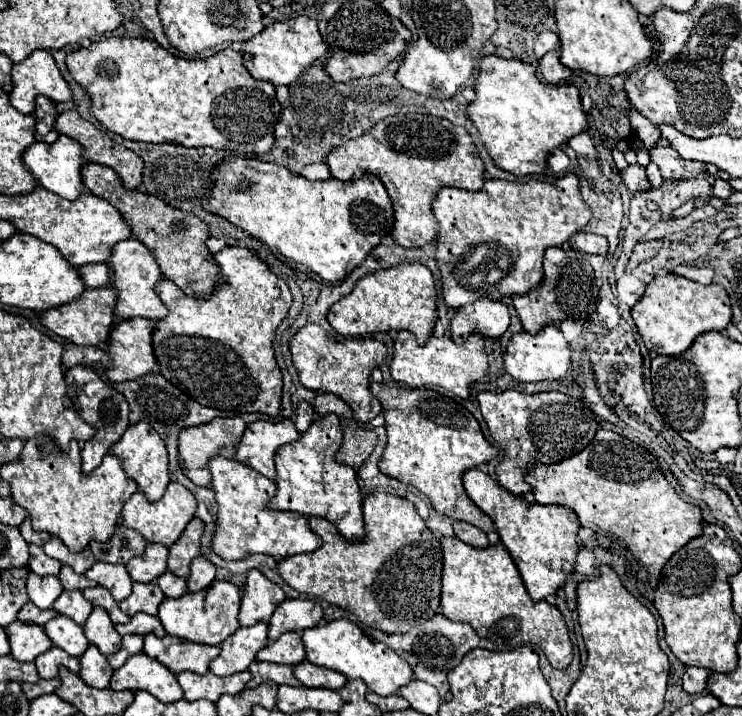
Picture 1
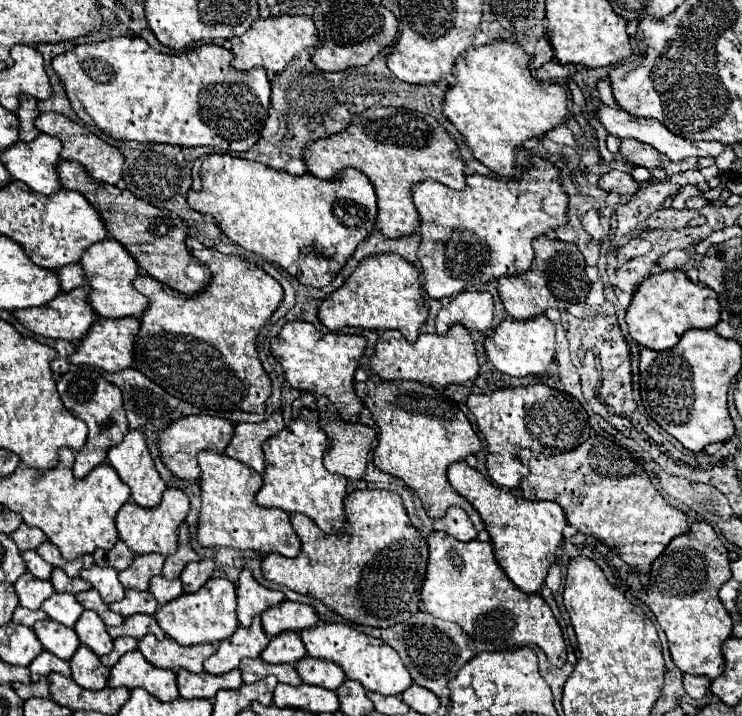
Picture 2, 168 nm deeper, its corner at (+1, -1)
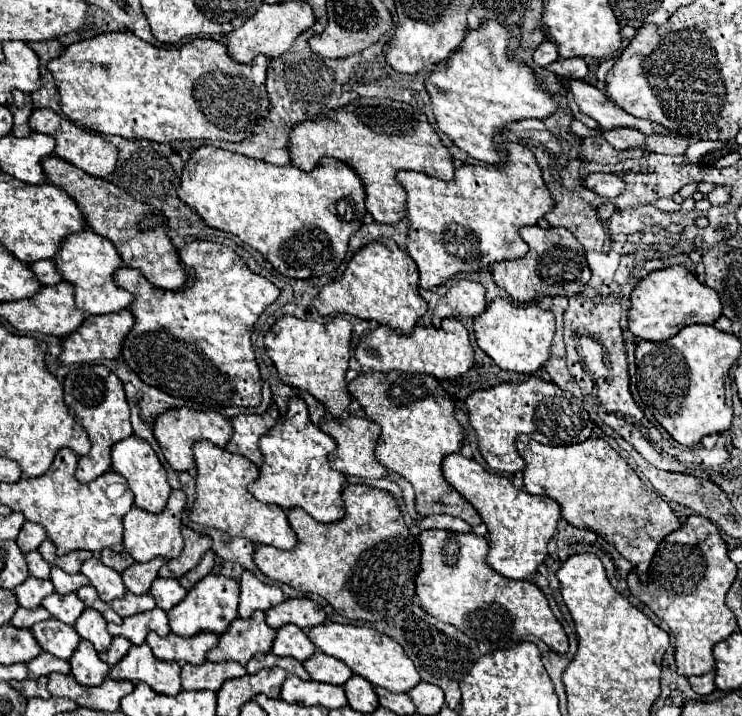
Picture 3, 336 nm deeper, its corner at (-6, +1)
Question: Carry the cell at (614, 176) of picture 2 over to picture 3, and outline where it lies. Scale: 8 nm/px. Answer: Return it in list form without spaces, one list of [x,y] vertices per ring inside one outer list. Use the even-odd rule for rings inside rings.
[[[587,174],[583,186],[605,198],[615,198],[625,190],[625,184],[617,174]]]

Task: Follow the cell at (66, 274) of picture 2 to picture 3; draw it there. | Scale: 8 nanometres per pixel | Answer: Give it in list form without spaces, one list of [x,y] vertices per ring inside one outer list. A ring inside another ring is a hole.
[[[51,260],[35,262],[29,268],[33,270],[33,274],[37,274],[37,280],[41,280],[41,284],[45,284],[45,286],[53,286],[53,282],[61,282],[63,280]]]

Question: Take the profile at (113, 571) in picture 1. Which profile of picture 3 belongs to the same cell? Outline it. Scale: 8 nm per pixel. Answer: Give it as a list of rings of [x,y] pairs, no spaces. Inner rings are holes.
[[[97,556],[89,558],[87,562],[83,562],[81,566],[81,574],[85,574],[91,582],[91,586],[97,590],[99,598],[103,602],[111,602],[115,598],[125,596],[125,586],[121,580],[121,574],[115,572],[113,568],[107,568],[101,560],[97,560]]]

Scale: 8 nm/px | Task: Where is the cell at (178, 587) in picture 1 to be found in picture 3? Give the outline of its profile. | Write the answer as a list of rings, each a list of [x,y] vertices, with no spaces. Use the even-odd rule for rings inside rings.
[[[157,578],[149,590],[149,594],[155,598],[157,602],[157,608],[169,612],[175,604],[179,604],[187,590],[179,584],[177,578]]]

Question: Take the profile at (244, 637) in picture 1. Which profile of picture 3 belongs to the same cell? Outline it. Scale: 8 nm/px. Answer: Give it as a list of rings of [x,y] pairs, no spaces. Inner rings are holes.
[[[257,610],[251,614],[249,620],[233,620],[229,630],[219,636],[219,644],[209,650],[209,662],[225,662],[235,660],[241,666],[249,662],[251,656],[257,652],[271,652],[275,638],[275,630],[265,624],[265,612]]]

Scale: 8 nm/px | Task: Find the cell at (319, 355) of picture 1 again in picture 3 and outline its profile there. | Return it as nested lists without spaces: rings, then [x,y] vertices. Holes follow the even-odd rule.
[[[281,316],[265,334],[263,344],[283,384],[307,390],[331,412],[333,418],[347,414],[351,400],[345,382],[345,372],[351,358],[351,322],[347,318],[335,316],[327,322],[315,322],[299,320],[295,316]]]

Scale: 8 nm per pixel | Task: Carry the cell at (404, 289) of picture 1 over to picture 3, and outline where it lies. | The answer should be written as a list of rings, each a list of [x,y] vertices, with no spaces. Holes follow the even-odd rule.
[[[381,238],[359,248],[347,262],[345,272],[321,288],[313,306],[319,316],[351,314],[375,320],[401,334],[411,334],[417,320],[427,312],[427,302],[419,296],[419,270],[411,256],[391,238]]]

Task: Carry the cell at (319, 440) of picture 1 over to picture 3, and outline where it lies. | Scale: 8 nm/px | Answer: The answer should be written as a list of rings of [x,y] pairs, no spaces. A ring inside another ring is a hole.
[[[291,398],[287,402],[287,414],[281,416],[277,420],[277,424],[259,440],[259,450],[263,454],[263,466],[259,468],[259,478],[249,486],[249,492],[259,500],[259,502],[265,502],[265,504],[277,504],[285,510],[289,508],[303,508],[307,514],[311,514],[317,522],[337,522],[343,518],[345,514],[345,508],[343,508],[343,500],[341,500],[341,490],[343,490],[343,476],[333,470],[329,466],[329,452],[335,450],[335,442],[333,438],[329,438],[325,432],[321,432],[311,420],[309,420],[309,414],[307,414],[307,408],[305,408],[305,402],[301,398]]]

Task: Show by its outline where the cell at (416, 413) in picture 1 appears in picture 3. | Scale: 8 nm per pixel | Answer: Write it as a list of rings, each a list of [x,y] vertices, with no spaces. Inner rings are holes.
[[[401,370],[387,374],[371,372],[359,374],[353,382],[347,384],[347,390],[363,406],[365,414],[381,426],[375,456],[379,464],[411,482],[415,490],[417,514],[449,514],[465,520],[471,526],[481,524],[477,510],[445,482],[441,472],[441,460],[447,454],[459,452],[465,434],[455,420],[453,400],[443,390],[439,380],[429,374],[407,374]]]

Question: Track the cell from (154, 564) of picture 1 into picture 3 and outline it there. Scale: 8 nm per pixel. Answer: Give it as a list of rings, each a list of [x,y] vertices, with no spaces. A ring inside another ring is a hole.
[[[155,558],[151,562],[145,562],[145,564],[133,564],[129,566],[121,576],[123,576],[123,584],[129,592],[133,594],[147,594],[153,580],[157,578],[157,572],[159,568],[167,564],[165,558]]]

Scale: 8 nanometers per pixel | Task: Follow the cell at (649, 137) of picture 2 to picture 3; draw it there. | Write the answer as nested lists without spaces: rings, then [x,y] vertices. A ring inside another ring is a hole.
[[[567,80],[567,90],[573,94],[573,100],[577,102],[579,110],[587,116],[591,116],[593,120],[599,122],[599,126],[613,130],[619,126],[631,126],[641,130],[643,134],[651,136],[653,128],[651,128],[651,120],[639,120],[631,114],[627,114],[625,110],[617,108],[613,102],[609,102],[609,98],[597,90],[595,86],[583,82],[583,80]]]

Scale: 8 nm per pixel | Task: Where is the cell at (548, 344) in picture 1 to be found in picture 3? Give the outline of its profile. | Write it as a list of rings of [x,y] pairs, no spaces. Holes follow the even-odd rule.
[[[495,298],[487,304],[485,312],[473,318],[473,334],[477,346],[503,370],[535,372],[549,358],[551,340],[555,334],[555,316],[539,304],[517,304],[507,298]]]

